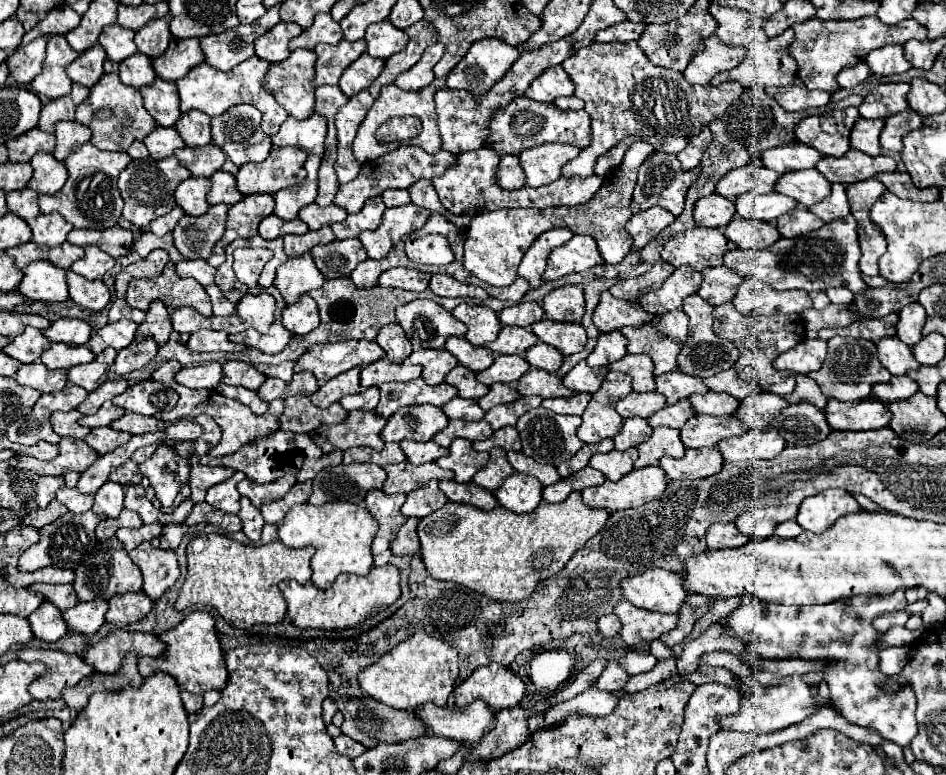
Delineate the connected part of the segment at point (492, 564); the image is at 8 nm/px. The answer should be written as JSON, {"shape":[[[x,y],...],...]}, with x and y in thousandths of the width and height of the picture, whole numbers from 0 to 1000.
{"shape":[[[606,634],[595,649],[582,652],[582,649],[570,649],[570,654],[561,662],[549,665],[534,654],[523,654],[519,659],[508,659],[500,652],[492,649],[477,649],[473,646],[466,657],[460,662],[453,662],[449,670],[443,672],[441,688],[445,695],[445,719],[451,732],[451,737],[460,747],[479,750],[485,755],[492,755],[500,763],[506,763],[523,775],[551,775],[561,770],[568,752],[576,745],[582,745],[591,739],[599,724],[606,719],[610,708],[614,708],[627,690],[635,685],[640,677],[644,662],[640,657],[625,657],[616,652],[614,636]]]}

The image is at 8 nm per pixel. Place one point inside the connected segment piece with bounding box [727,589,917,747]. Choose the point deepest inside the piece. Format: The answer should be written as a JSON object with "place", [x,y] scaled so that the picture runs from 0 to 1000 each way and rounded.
{"place":[890,813]}

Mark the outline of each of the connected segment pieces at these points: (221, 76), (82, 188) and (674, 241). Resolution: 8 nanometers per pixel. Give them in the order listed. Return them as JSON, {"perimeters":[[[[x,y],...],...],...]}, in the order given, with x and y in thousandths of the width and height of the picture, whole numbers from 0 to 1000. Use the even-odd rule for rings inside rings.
{"perimeters":[[[[270,71],[263,74],[261,79],[253,81],[242,94],[229,92],[219,81],[210,81],[193,102],[187,105],[187,120],[189,120],[189,128],[191,128],[191,143],[210,141],[210,143],[219,146],[221,151],[227,151],[227,148],[238,146],[244,135],[251,135],[251,133],[278,135],[278,141],[282,141],[282,174],[289,174],[295,166],[295,161],[303,154],[303,143],[278,115],[276,105],[278,105],[282,89],[284,89],[284,81],[276,79]]],[[[94,182],[88,185],[88,190],[84,190],[79,197],[75,197],[75,203],[69,205],[69,213],[73,218],[73,231],[69,241],[58,252],[41,252],[43,275],[56,275],[54,270],[60,267],[60,275],[64,275],[79,293],[92,293],[92,295],[122,293],[130,270],[130,257],[124,244],[124,228],[134,215],[136,208],[138,203],[130,195],[128,197],[107,195]]],[[[735,293],[722,301],[714,301],[701,319],[699,332],[711,345],[728,342],[735,350],[743,350],[745,345],[764,342],[764,326],[777,321],[760,295],[752,293]]]]}

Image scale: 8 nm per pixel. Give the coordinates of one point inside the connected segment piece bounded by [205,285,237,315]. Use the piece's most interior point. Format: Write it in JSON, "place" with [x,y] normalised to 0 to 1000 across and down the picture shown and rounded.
{"place":[234,394]}

